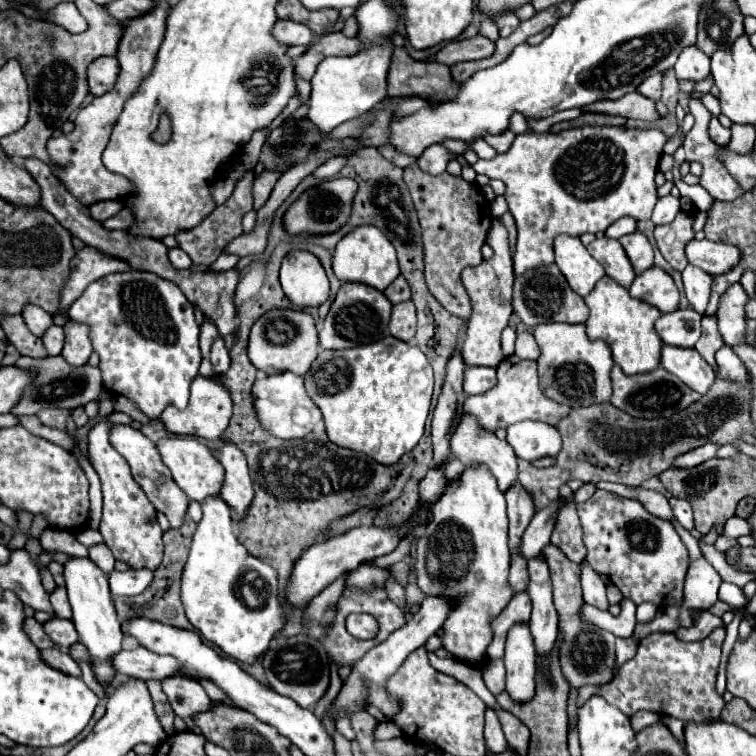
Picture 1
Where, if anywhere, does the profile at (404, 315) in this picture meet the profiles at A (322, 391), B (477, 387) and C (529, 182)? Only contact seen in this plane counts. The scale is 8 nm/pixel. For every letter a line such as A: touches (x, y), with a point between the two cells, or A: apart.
A: touches (399, 339)
B: apart
C: apart

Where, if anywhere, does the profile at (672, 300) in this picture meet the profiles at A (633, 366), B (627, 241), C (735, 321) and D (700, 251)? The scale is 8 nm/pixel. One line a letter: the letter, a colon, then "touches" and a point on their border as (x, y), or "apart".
A: touches (644, 301)
B: touches (644, 270)
C: apart
D: apart

